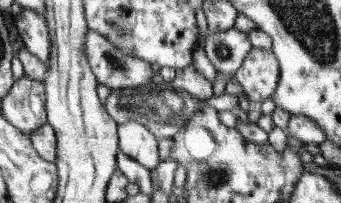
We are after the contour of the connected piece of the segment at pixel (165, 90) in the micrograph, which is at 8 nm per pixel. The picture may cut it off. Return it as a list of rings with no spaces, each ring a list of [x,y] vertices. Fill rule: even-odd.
[[[162,84],[161,86],[147,86],[143,88],[131,89],[111,89],[105,102],[105,110],[112,115],[118,124],[125,124],[127,120],[137,120],[139,124],[147,126],[148,132],[151,132],[157,140],[159,138],[173,138],[189,120],[191,115],[195,115],[197,109],[201,110],[201,103],[207,103],[215,107],[218,111],[231,110],[239,104],[238,95],[229,95],[224,93],[221,96],[213,96],[207,100],[197,99],[187,92],[180,92],[173,89],[170,85]]]

